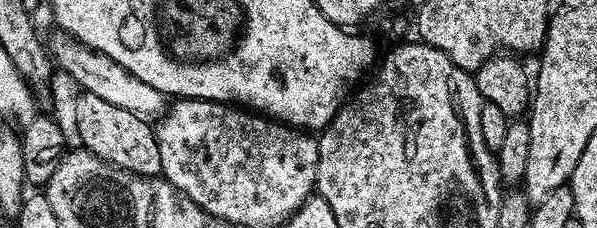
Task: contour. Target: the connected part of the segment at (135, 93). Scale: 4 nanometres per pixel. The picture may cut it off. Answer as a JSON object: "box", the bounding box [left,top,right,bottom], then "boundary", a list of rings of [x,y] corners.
{"box":[49,33,169,121],"boundary":[[[55,33],[51,43],[49,39],[49,54],[54,66],[58,70],[60,67],[79,86],[79,89],[102,97],[105,101],[109,101],[109,105],[121,105],[121,109],[129,109],[129,113],[137,113],[137,117],[148,121],[162,119],[169,106],[168,96],[153,89],[153,85],[145,85],[145,81],[141,81],[141,77],[133,77],[133,73],[129,73],[129,69],[117,65],[117,61],[105,57],[92,47],[77,42],[72,35]]]}

